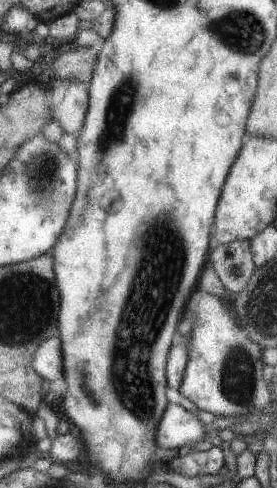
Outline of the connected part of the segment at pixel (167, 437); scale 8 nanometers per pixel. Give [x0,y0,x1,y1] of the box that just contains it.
[156,403,206,448]

